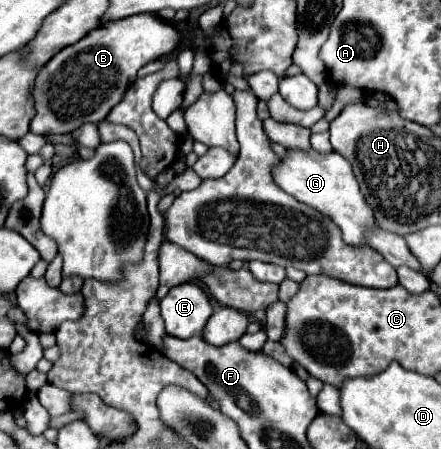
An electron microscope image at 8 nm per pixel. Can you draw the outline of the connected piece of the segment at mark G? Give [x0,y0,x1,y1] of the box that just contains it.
[275,149,375,247]

